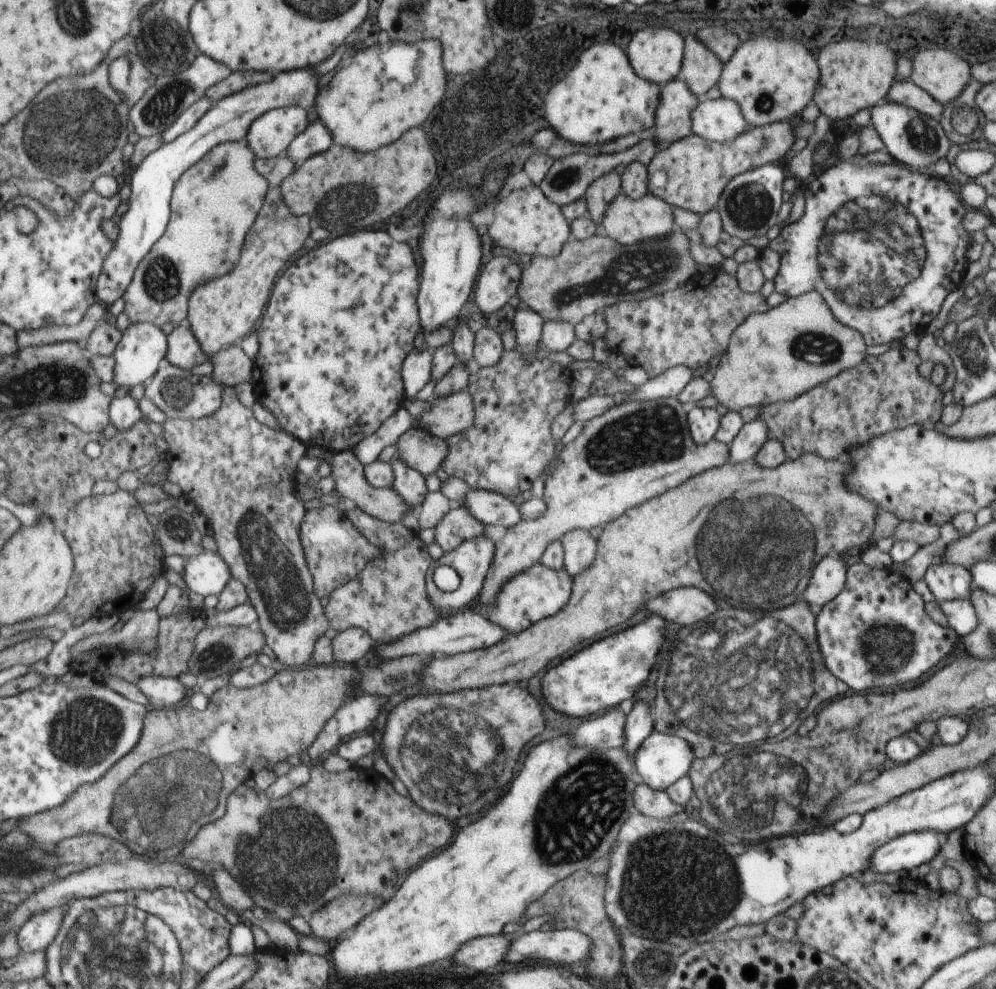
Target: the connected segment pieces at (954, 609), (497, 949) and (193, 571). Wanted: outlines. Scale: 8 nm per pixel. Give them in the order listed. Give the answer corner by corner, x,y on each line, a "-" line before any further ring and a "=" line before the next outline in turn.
969,599
942,601
938,604
956,634
963,637
978,628
978,615
=
504,936
476,938
476,942
468,942
468,946
460,946
460,950
456,950
456,954
454,954
454,960
458,964
484,972
502,962
509,943
=
206,550
200,556
187,559
184,580
191,592
204,597
221,595
233,578
231,564
220,553

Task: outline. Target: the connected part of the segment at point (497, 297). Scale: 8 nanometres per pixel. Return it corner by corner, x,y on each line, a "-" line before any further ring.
506,254
494,256
484,265
484,270
476,281
476,309
486,316
500,310
516,294
516,290
519,290
518,282
518,264

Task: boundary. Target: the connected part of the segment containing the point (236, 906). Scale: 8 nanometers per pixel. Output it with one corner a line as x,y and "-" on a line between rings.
219,866
211,874
221,899
228,908
233,909
242,917
245,910
254,911
257,908
254,897
226,867

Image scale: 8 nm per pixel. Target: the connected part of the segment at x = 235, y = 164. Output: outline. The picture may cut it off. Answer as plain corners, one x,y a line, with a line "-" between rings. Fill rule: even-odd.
248,139
227,142
211,150
198,165
184,174
176,185
171,224
167,233
142,262
135,281
124,296
124,312
132,324
148,321
162,327
173,322
175,326
180,326
190,317
191,300
196,289
231,273
240,264
247,236
259,220
271,192
271,182
259,171
257,161
256,151

